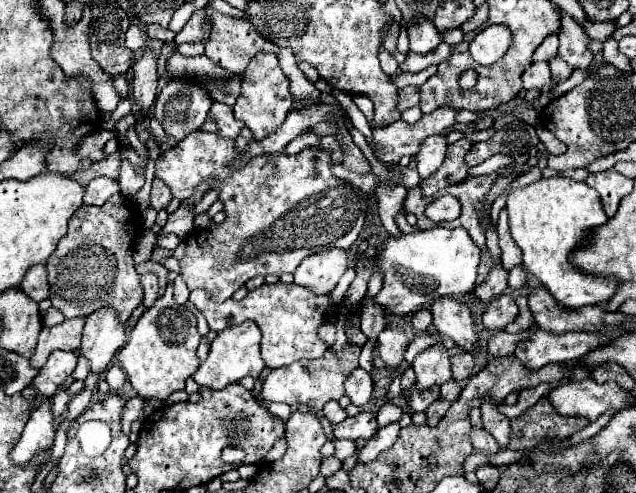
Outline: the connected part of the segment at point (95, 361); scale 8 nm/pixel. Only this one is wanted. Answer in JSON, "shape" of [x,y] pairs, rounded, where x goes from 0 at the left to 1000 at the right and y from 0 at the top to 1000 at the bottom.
{"shape":[[[164,621],[154,625],[142,645],[135,645],[135,661],[129,673],[129,722],[138,726],[145,755],[164,755],[176,722],[198,698],[198,665],[189,653],[179,625]]]}

